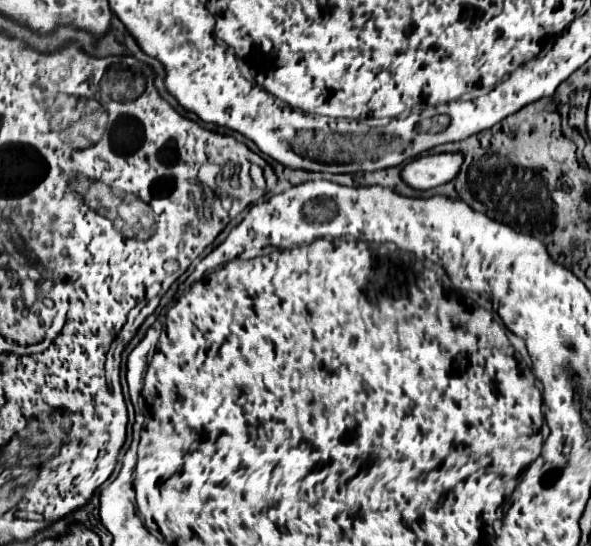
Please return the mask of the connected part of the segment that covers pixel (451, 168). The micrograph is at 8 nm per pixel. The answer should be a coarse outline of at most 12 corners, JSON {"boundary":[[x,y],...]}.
{"boundary":[[441,153],[413,159],[403,181],[425,191],[459,175],[463,155]]}

